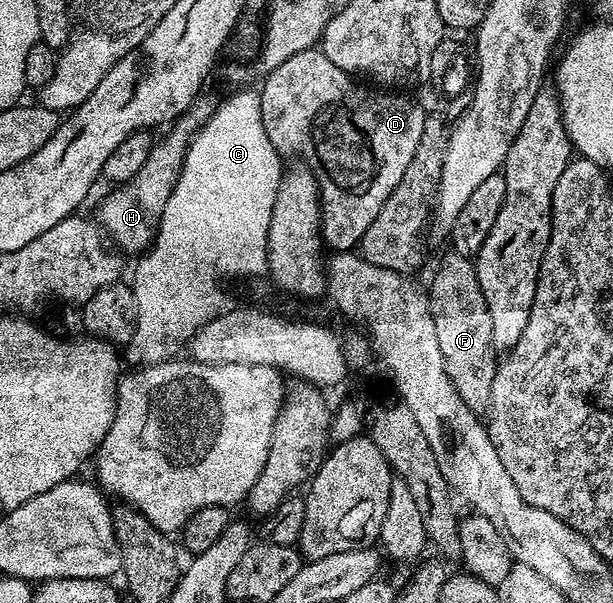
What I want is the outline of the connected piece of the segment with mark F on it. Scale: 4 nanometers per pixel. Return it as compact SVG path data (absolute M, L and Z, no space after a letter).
M455 250L449 253L432 276L428 301L446 374L458 392L458 398L462 398L472 412L480 414L487 409L498 363L490 338L490 310L486 298L482 298L482 286L478 286L475 263Z

